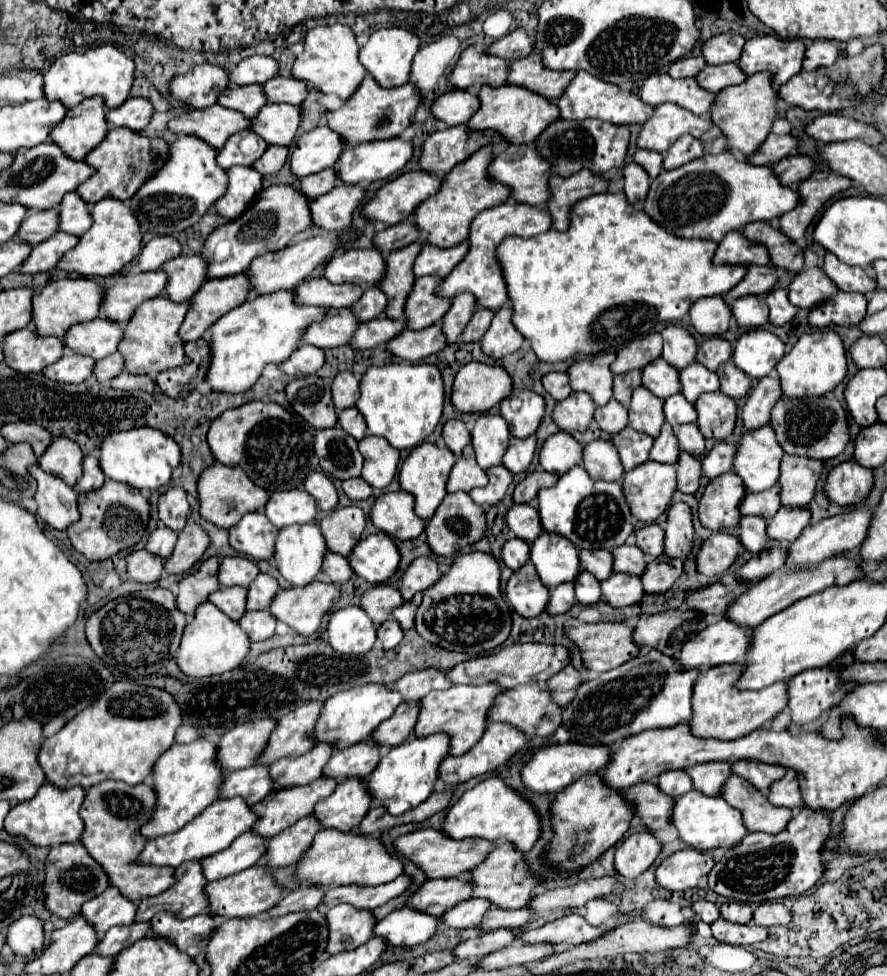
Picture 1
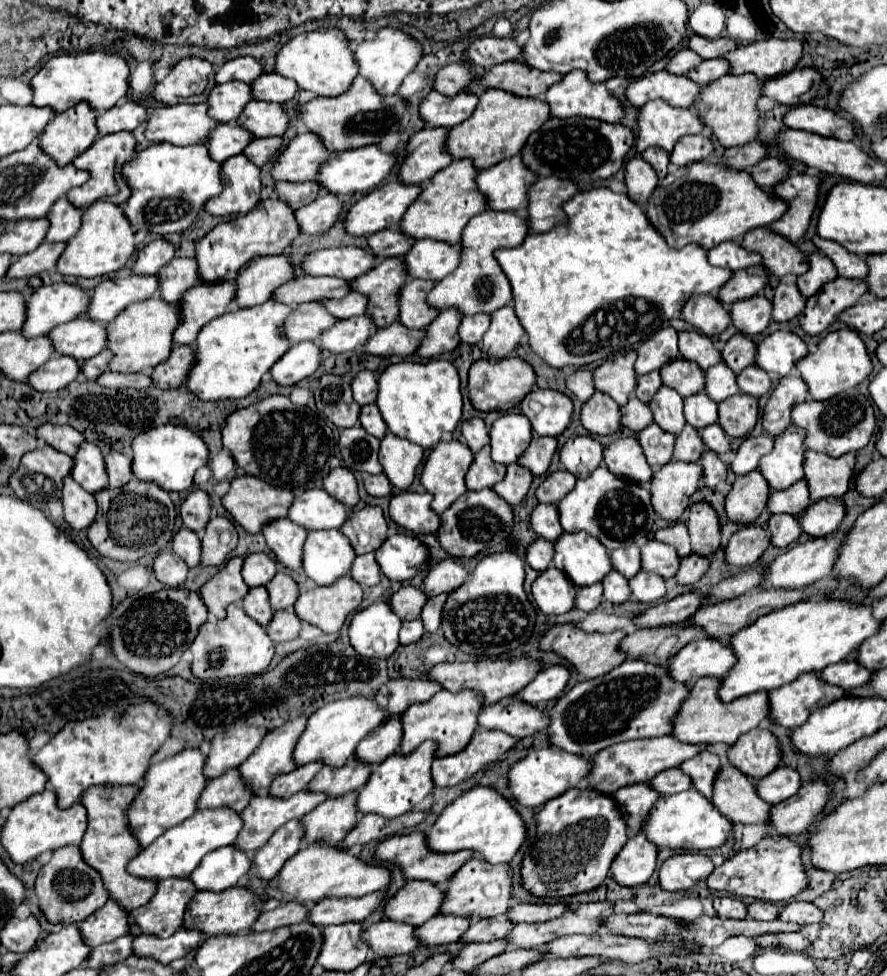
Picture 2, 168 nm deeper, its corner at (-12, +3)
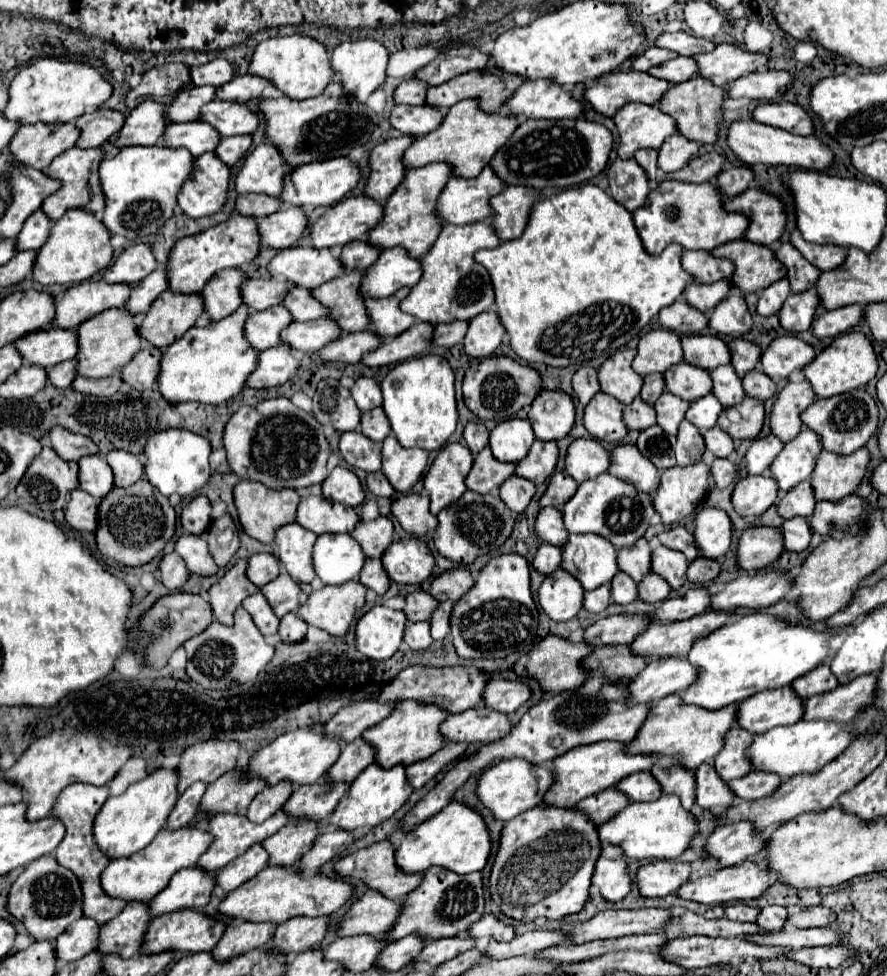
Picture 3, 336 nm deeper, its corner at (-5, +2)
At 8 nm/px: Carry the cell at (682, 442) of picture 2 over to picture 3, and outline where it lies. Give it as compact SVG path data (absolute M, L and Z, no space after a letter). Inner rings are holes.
M683 419L679 425L677 447L675 447L677 465L685 467L685 465L699 463L703 453L705 453L705 441L703 441L701 431L695 425L691 425L691 421Z

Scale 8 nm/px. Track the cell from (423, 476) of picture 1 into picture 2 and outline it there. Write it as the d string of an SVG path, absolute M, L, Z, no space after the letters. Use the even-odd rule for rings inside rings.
M456 440L440 442L424 462L420 482L434 496L432 508L442 514L450 504L466 492L464 474L472 464L472 452Z

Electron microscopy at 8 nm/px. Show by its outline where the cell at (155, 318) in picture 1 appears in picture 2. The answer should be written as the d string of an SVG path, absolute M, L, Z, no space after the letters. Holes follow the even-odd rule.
M152 296L150 300L130 304L124 312L120 312L120 316L114 322L106 324L108 348L114 352L110 370L150 374L152 368L162 364L162 360L170 358L174 324L178 324L178 306L166 304L164 300L160 300L160 296Z

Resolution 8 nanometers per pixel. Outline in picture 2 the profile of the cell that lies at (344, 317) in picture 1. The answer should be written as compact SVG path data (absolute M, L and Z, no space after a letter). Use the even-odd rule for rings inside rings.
M306 302L296 306L296 310L288 316L284 334L292 344L302 340L318 340L318 336L322 336L322 332L336 322L338 318L330 316L320 302Z

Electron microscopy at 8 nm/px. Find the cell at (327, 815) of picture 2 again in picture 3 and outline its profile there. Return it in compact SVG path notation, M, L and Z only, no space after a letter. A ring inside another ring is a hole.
M301 821L297 825L287 823L275 835L263 841L263 847L269 853L267 865L293 867L311 849L315 837L317 837L315 821Z

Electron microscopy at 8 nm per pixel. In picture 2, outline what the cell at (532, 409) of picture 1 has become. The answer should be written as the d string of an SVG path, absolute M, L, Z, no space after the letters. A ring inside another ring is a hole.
M534 388L520 402L520 410L538 436L558 436L572 418L572 402L558 390Z

